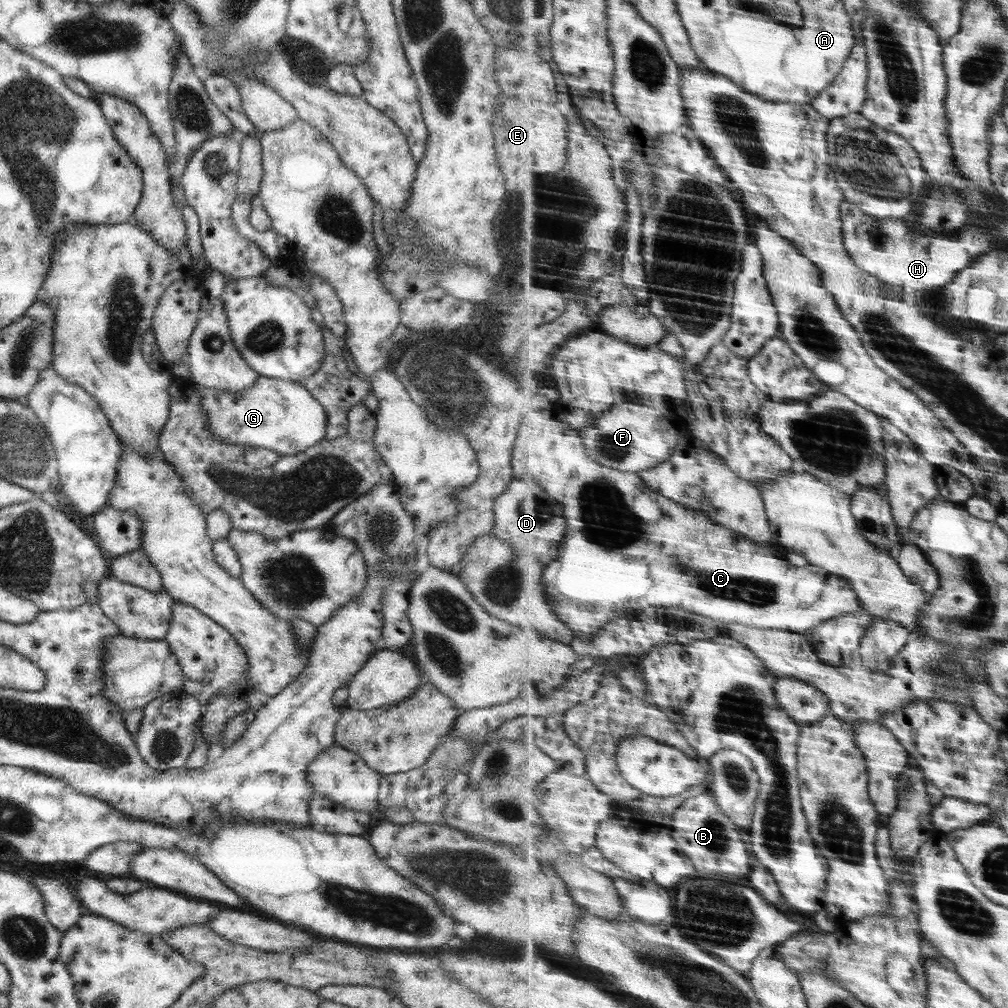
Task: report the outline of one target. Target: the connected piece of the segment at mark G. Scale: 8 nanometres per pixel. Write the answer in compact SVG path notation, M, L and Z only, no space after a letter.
M260 377L257 382L241 392L219 392L208 388L198 388L192 385L199 393L202 410L206 412L205 420L209 425L209 432L218 440L226 444L244 448L266 448L279 456L294 456L315 447L320 440L326 437L327 412L322 403L315 400L312 394L300 384L290 380Z

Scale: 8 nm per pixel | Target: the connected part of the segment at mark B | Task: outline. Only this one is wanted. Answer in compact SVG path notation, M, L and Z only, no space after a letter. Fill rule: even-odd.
M706 790L698 796L688 798L675 810L670 832L677 844L694 860L702 876L710 874L750 874L752 872L752 854L744 842L738 826L724 814L716 795Z

